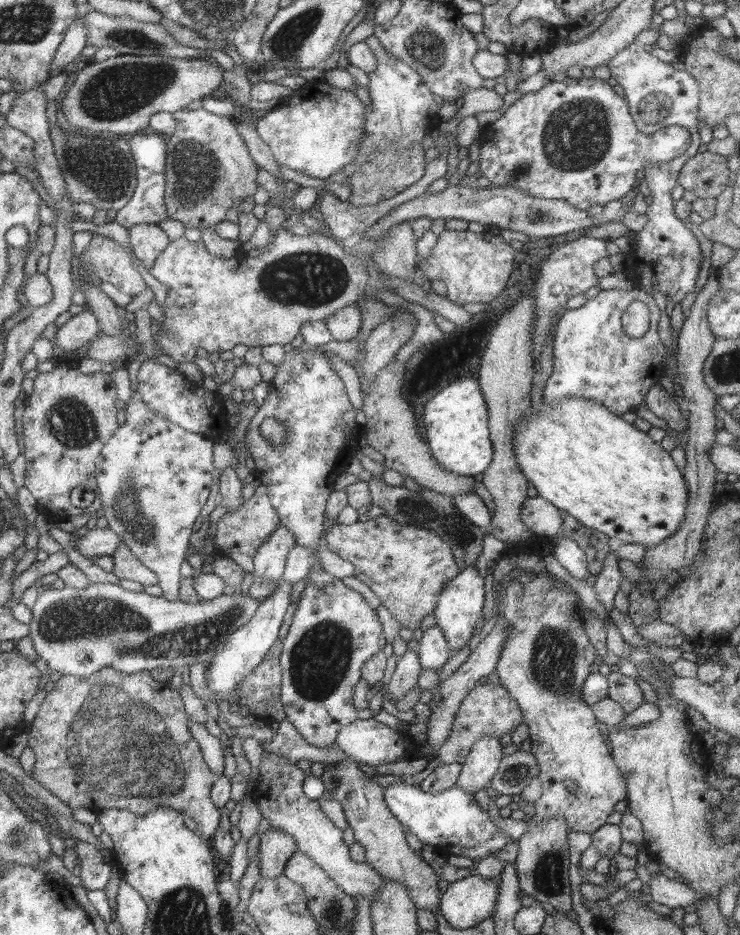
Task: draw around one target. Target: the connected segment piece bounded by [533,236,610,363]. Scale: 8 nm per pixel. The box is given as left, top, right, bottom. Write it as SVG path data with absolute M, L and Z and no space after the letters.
M580 237L568 241L564 245L554 248L546 260L538 266L538 276L534 284L534 299L536 299L536 338L535 338L535 361L546 349L548 334L554 334L555 324L559 316L566 312L566 303L570 298L578 294L585 295L590 286L598 285L599 275L595 273L594 264L599 258L608 257L606 251L607 240L592 237Z

